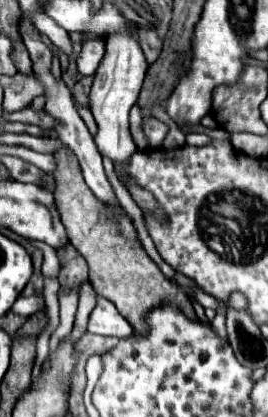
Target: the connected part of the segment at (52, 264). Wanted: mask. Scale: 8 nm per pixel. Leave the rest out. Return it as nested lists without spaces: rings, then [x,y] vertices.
[[[32,241],[30,243],[43,251],[44,258],[42,264],[42,273],[47,278],[57,279],[60,270],[59,259],[55,249],[40,241]]]

